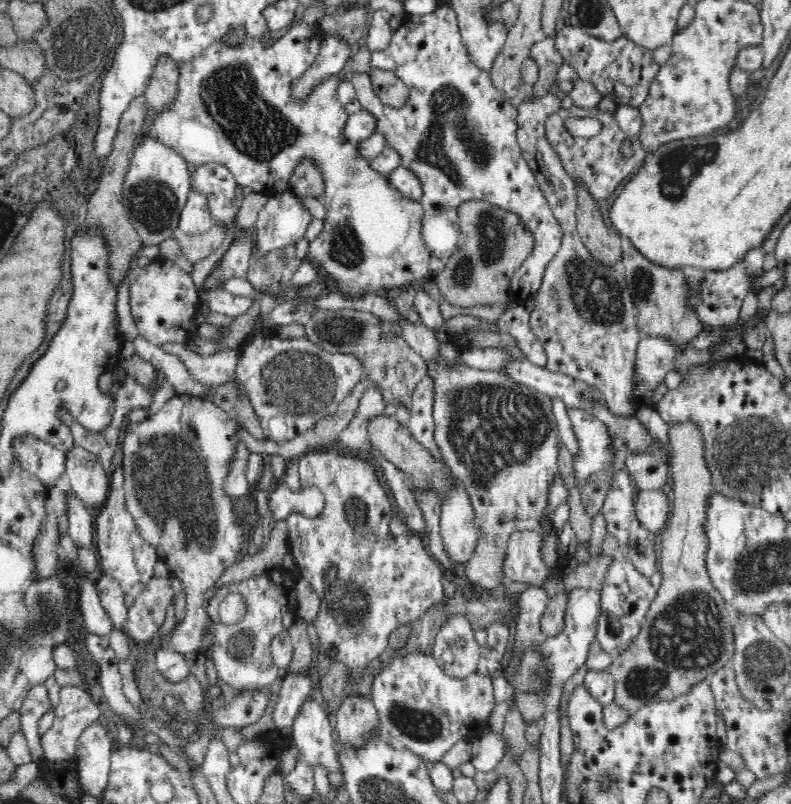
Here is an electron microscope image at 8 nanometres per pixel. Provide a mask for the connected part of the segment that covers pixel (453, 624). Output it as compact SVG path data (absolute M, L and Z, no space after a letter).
M454 617L438 631L432 655L444 672L462 679L477 672L482 649L474 639L470 621L464 617Z

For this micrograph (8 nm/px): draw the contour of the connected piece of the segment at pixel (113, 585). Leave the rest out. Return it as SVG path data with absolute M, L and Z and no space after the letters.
M102 575L95 582L95 589L98 591L101 605L112 621L113 628L126 633L128 607L125 605L124 593L118 582Z

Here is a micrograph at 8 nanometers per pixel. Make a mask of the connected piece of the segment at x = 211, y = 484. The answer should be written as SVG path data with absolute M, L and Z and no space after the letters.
M187 394L172 397L154 416L148 417L137 426L126 426L120 448L123 452L123 475L125 476L125 499L127 509L133 516L140 534L154 547L170 542L166 536L166 526L172 526L172 518L178 518L184 524L184 534L188 546L182 548L164 548L165 558L178 558L180 564L170 564L171 573L180 579L186 591L185 618L171 632L167 646L178 654L199 652L204 640L204 630L214 629L214 622L204 609L203 595L215 585L224 569L236 565L241 556L244 532L238 524L234 512L234 500L225 490L225 481L229 476L229 464L236 453L240 438L237 435L236 421L206 398L192 397Z

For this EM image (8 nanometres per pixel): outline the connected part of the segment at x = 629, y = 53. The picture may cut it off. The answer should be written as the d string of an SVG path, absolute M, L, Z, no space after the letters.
M572 24L559 30L554 37L554 46L563 62L575 68L578 78L596 85L603 97L612 100L617 106L630 105L638 108L644 103L650 84L661 67L654 60L651 50L632 42L624 35L613 40L602 40L586 34Z

